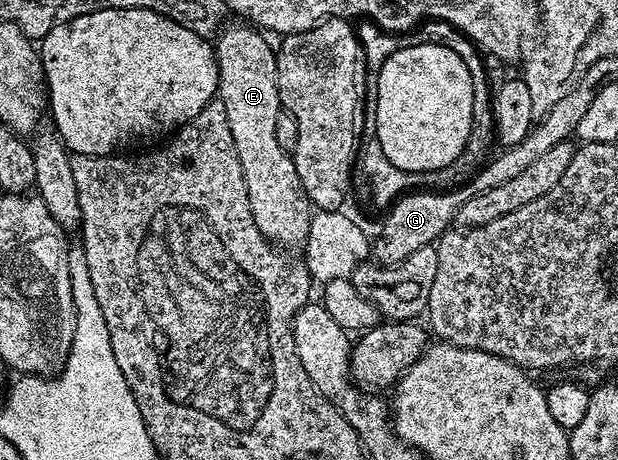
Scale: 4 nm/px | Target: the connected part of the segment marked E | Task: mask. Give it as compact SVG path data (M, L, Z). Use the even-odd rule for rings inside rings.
M243 21L235 22L239 23L233 24L232 27L224 26L213 43L219 70L217 97L225 105L229 133L233 133L233 145L237 145L237 153L241 157L241 173L245 173L249 209L253 209L253 221L257 221L257 229L261 229L261 233L273 245L278 245L283 249L291 249L287 247L299 249L309 237L309 221L313 208L305 193L305 185L301 185L301 177L297 177L297 165L292 152L281 149L281 145L277 141L277 117L281 104L277 89L276 48L272 44L271 47L267 44L268 36L262 30Z

